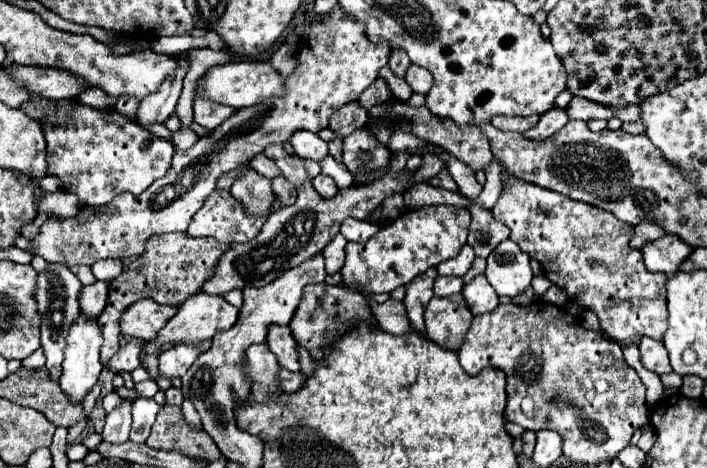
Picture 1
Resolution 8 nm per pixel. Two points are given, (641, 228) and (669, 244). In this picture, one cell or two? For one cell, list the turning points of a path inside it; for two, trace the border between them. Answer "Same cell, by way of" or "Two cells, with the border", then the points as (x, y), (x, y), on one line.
Two cells, with the border (642, 250), (644, 248), (644, 245), (647, 245), (651, 242), (656, 242), (658, 239), (660, 239), (660, 237), (663, 237), (665, 235), (665, 232)

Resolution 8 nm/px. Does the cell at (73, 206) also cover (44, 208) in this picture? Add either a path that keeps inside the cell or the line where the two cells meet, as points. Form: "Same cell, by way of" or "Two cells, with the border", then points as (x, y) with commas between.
Same cell, by way of (58, 207)

